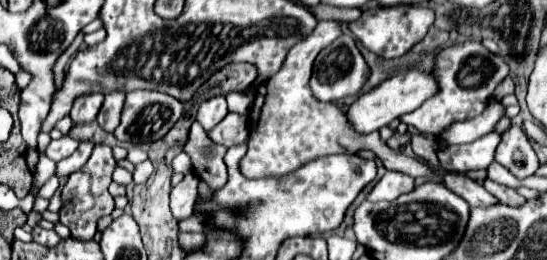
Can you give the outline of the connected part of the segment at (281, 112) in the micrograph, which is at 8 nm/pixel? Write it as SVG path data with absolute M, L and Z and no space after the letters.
M317 22L315 30L287 53L287 58L281 66L281 70L265 82L263 96L255 96L253 108L251 108L251 140L249 150L239 162L239 170L245 178L267 178L267 176L281 176L287 172L297 170L299 166L329 154L339 152L359 152L359 150L371 150L375 156L385 164L387 170L403 172L413 178L431 178L437 170L429 168L427 164L419 162L417 158L405 156L401 152L395 152L387 146L385 140L381 140L379 132L375 134L359 134L347 120L347 116L335 106L325 104L313 98L309 90L309 78L312 75L313 60L317 58L319 50L323 50L329 42L339 38L341 26L337 22Z

